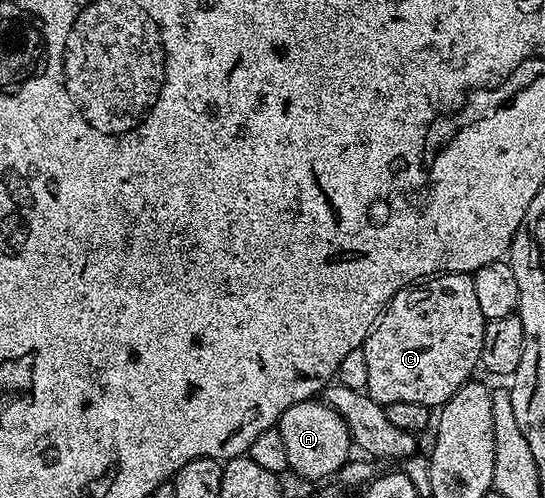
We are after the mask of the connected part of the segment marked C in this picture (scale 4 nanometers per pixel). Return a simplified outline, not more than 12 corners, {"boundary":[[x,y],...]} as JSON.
{"boundary":[[474,277],[390,298],[360,356],[383,405],[441,408],[479,366]]}

